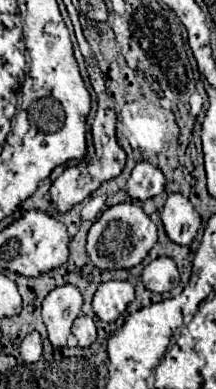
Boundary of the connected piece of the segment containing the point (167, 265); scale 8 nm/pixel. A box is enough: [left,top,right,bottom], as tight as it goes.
[142,256,178,292]

